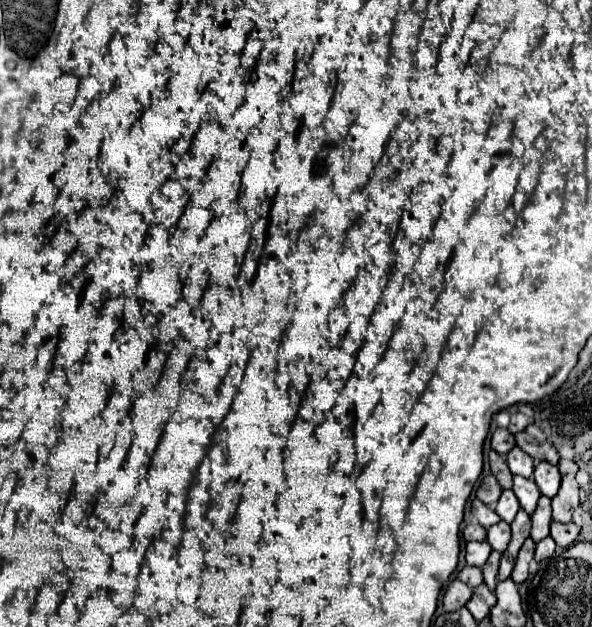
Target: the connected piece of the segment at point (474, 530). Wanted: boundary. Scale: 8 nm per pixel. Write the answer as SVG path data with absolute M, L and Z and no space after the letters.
M473 522L473 524L465 526L465 530L463 530L463 538L465 538L467 542L471 542L471 540L479 540L479 542L483 542L483 540L487 538L487 530L485 530L481 524Z

